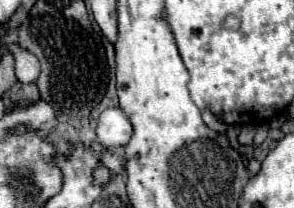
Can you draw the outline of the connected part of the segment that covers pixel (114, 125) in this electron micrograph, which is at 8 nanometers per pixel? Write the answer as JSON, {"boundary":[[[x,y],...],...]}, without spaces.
{"boundary":[[[106,109],[100,119],[98,119],[98,127],[96,127],[96,141],[106,147],[106,149],[114,149],[114,147],[124,147],[132,137],[132,123],[128,121],[128,117],[122,113],[122,109]]]}

